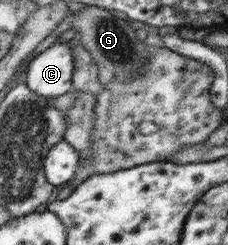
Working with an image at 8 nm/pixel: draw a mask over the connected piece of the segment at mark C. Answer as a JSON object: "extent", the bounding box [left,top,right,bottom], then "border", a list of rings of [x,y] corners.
{"extent":[26,42,73,97],"border":[[[56,42],[29,62],[26,84],[43,97],[61,97],[72,90],[73,72],[69,42]]]}

